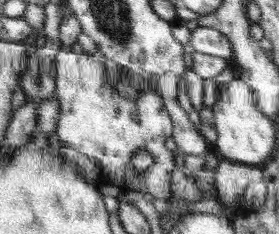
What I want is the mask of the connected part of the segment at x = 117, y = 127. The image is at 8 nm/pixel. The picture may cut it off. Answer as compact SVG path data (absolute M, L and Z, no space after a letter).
M62 45L56 55L56 95L59 99L60 116L55 133L61 143L71 147L89 157L95 157L103 163L103 171L109 173L109 180L105 182L117 186L121 191L141 191L151 193L155 198L170 199L171 174L174 170L174 156L165 146L165 141L172 136L172 119L163 107L161 97L155 90L140 92L137 99L125 99L119 95L116 87L109 85L103 62L93 57L93 54L79 54L73 48Z

